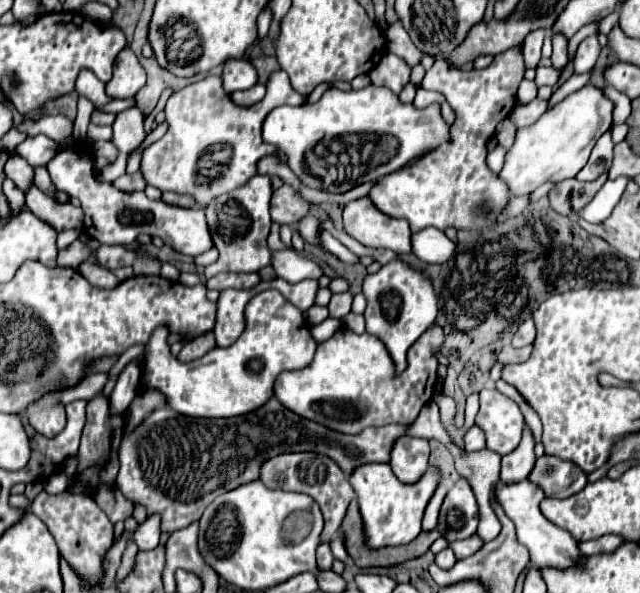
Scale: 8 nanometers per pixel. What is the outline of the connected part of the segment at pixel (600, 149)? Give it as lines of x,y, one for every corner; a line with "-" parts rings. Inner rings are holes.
605,132
597,140
597,144
595,144
595,148
591,152
591,158
585,164
585,168
577,174
577,180
591,182
591,180
597,180
601,174
607,174
611,164
613,164
613,148
615,148
615,144
611,140
611,132

